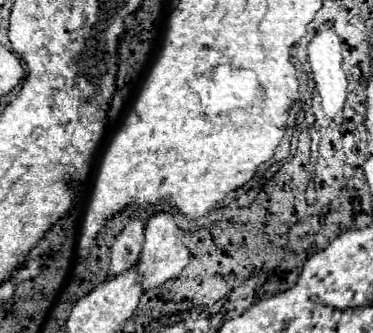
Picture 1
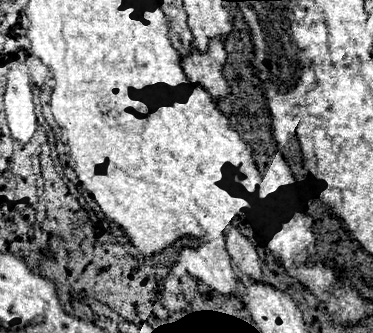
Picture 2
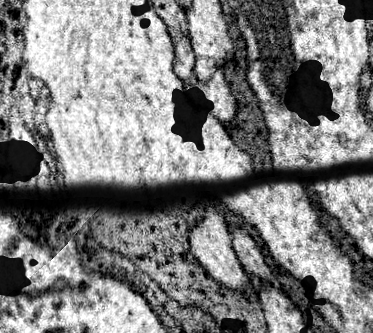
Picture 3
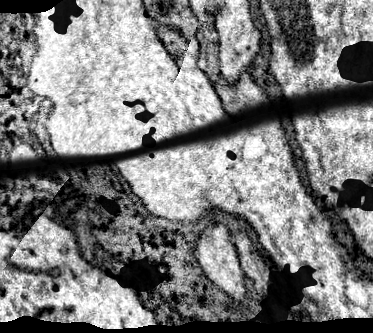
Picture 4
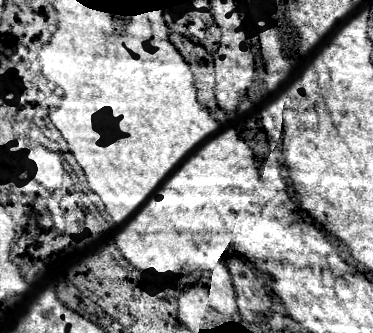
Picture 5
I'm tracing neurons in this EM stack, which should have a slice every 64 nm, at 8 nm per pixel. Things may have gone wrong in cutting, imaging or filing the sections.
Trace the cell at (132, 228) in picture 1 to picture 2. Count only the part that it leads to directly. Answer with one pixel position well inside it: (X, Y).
(242, 250)

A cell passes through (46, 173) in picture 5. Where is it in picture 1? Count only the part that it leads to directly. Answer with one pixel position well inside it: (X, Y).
(323, 58)

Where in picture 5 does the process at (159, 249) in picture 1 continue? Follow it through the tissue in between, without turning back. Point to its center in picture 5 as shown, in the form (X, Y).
(196, 306)

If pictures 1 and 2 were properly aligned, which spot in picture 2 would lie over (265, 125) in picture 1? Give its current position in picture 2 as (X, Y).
(85, 144)

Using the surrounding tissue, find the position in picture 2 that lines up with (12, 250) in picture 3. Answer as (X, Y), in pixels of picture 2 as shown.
(17, 283)

